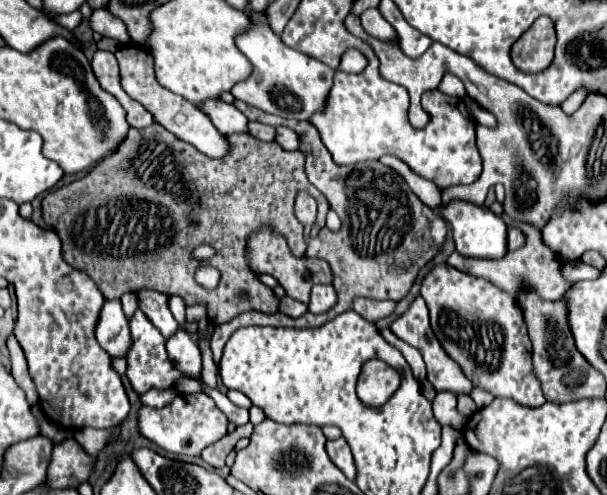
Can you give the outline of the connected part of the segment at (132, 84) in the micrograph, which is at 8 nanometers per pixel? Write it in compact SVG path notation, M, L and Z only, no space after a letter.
M124 44L116 50L116 58L120 64L122 88L126 90L128 96L132 96L140 104L144 104L144 108L148 108L148 112L152 112L152 116L158 124L162 124L166 130L176 134L180 140L186 140L188 144L196 146L202 154L206 154L210 158L224 158L226 154L230 154L228 138L224 134L220 134L216 126L212 126L212 120L208 120L208 116L202 110L188 104L188 100L184 100L182 96L168 92L168 88L164 88L156 80L154 60L146 48L142 48L138 44Z

